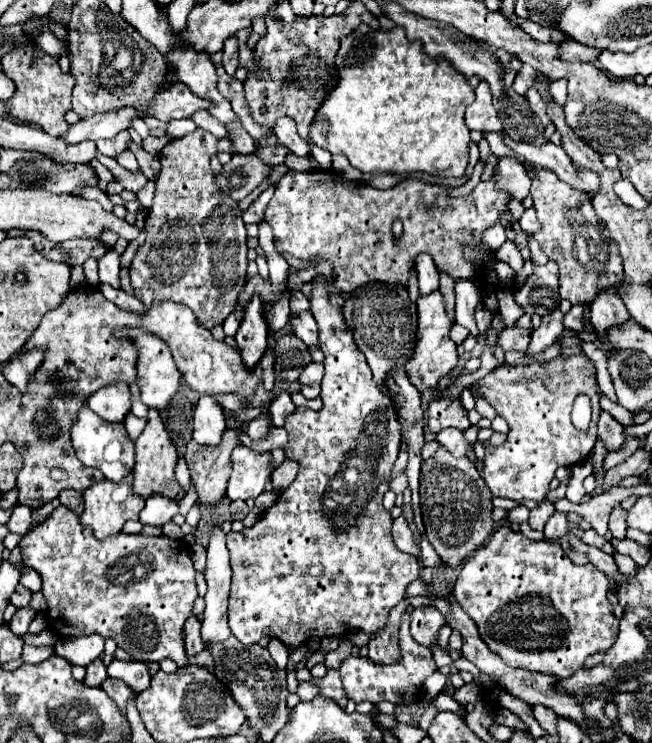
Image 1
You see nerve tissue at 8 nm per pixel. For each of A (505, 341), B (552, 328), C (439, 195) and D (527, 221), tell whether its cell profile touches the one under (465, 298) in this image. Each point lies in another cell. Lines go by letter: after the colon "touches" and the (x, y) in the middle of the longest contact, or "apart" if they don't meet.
A: apart
B: apart
C: touches (470, 278)
D: apart

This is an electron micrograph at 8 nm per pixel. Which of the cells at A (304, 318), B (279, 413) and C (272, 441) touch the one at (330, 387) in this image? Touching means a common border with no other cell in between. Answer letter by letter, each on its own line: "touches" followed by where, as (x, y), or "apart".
A: touches (317, 326)
B: touches (288, 416)
C: touches (287, 437)

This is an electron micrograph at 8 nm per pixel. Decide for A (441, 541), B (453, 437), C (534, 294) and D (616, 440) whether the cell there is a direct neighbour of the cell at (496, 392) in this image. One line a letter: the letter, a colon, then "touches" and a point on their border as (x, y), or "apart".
A: touches (487, 485)
B: apart
C: apart
D: touches (597, 423)

